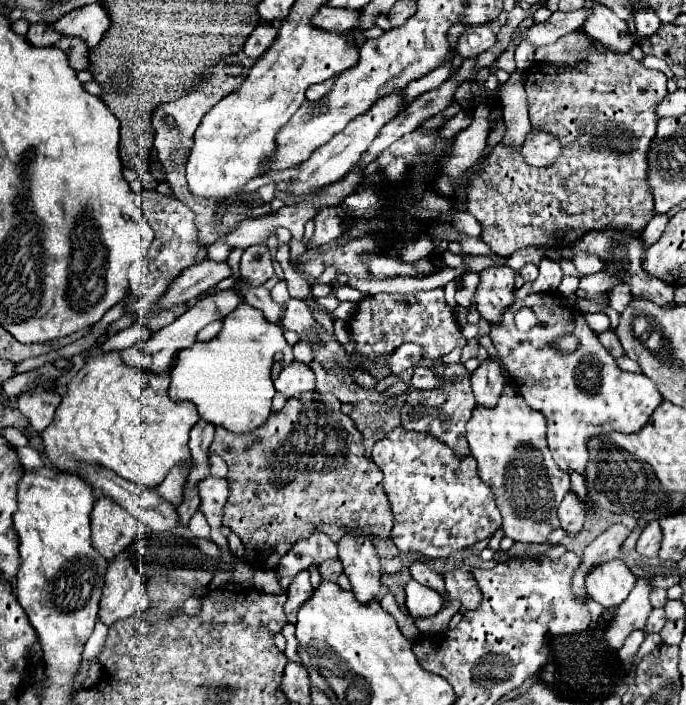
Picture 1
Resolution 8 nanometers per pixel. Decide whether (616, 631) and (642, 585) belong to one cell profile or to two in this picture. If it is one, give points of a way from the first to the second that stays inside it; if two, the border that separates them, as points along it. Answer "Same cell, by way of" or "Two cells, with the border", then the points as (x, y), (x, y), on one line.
Same cell, by way of (637, 609)

